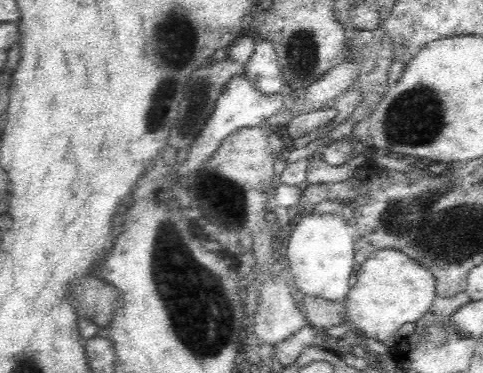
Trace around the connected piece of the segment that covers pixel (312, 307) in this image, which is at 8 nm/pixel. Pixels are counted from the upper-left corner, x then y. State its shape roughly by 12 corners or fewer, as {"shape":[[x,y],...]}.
{"shape":[[304,295],[306,321],[320,333],[347,323],[341,301]]}

